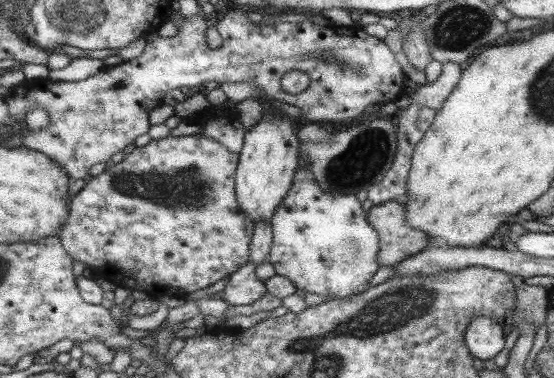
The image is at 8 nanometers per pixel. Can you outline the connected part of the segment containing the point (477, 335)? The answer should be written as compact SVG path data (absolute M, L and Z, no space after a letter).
M473 317L465 329L465 339L473 357L487 361L501 354L505 345L505 331L491 317Z

